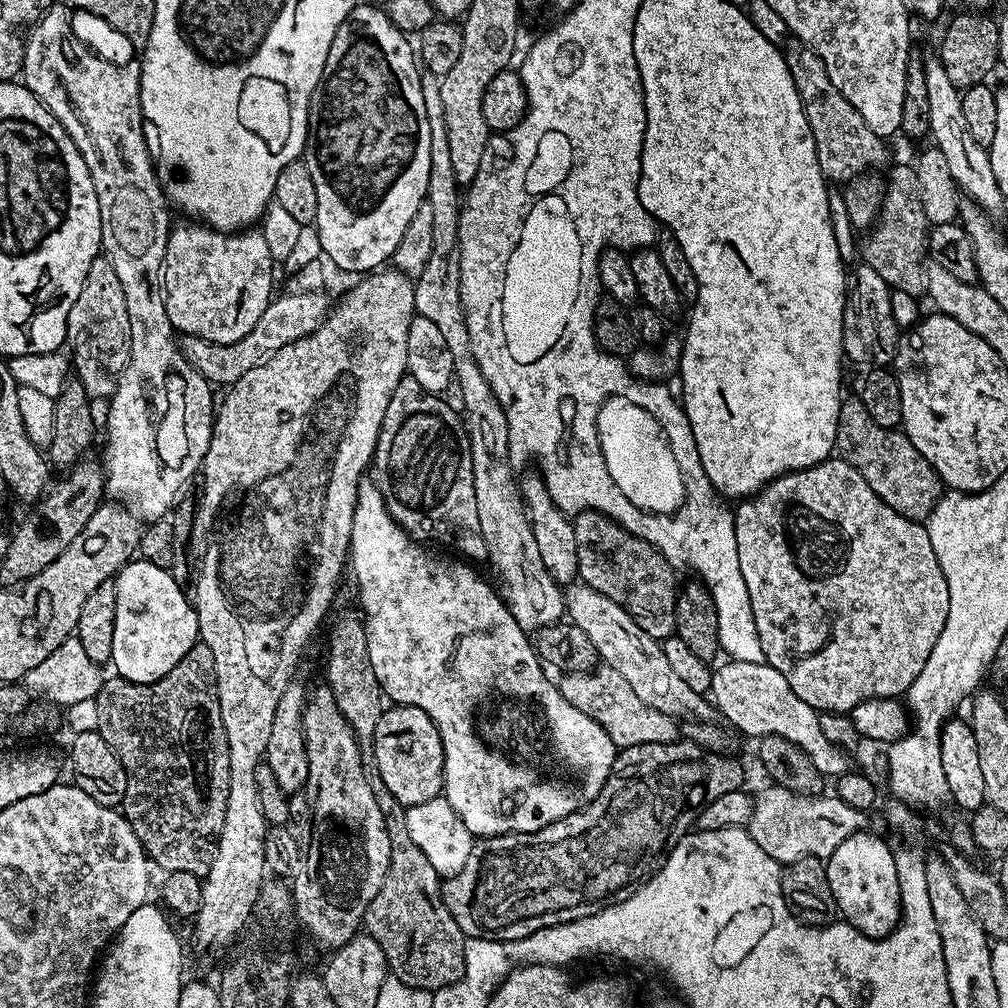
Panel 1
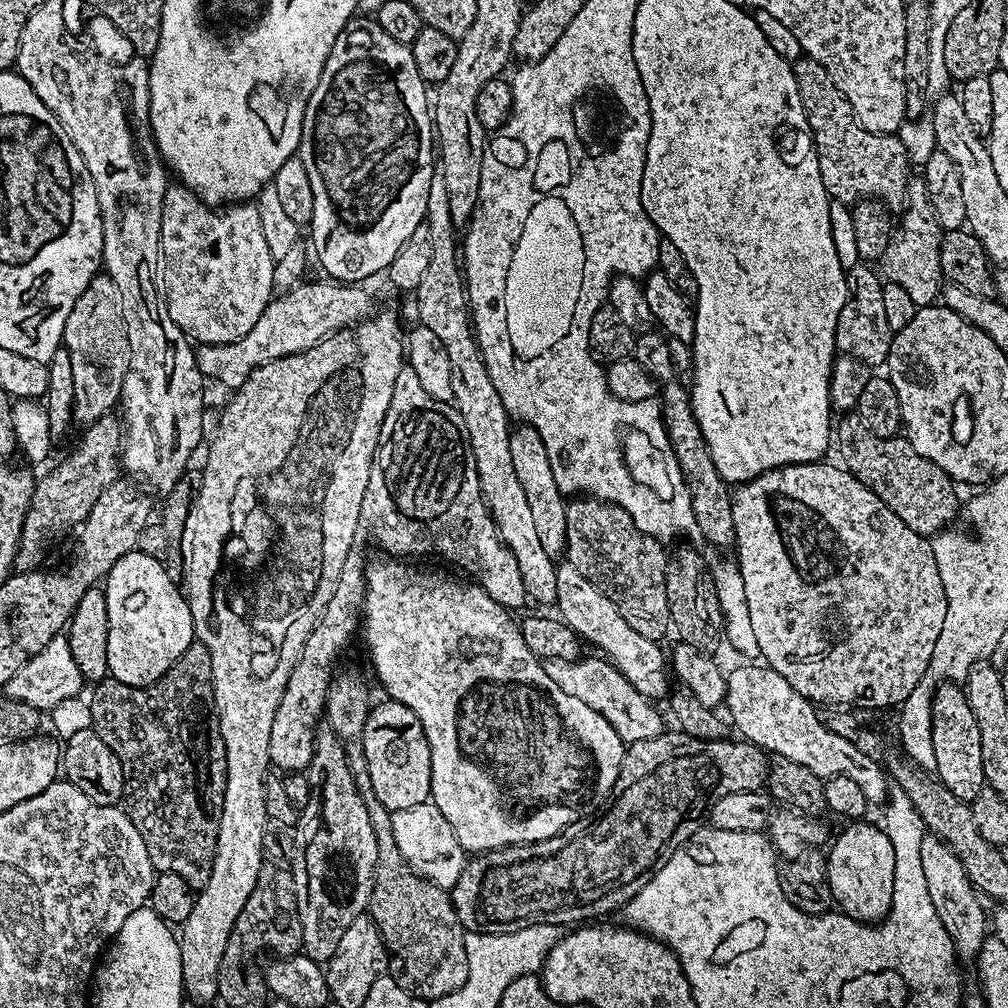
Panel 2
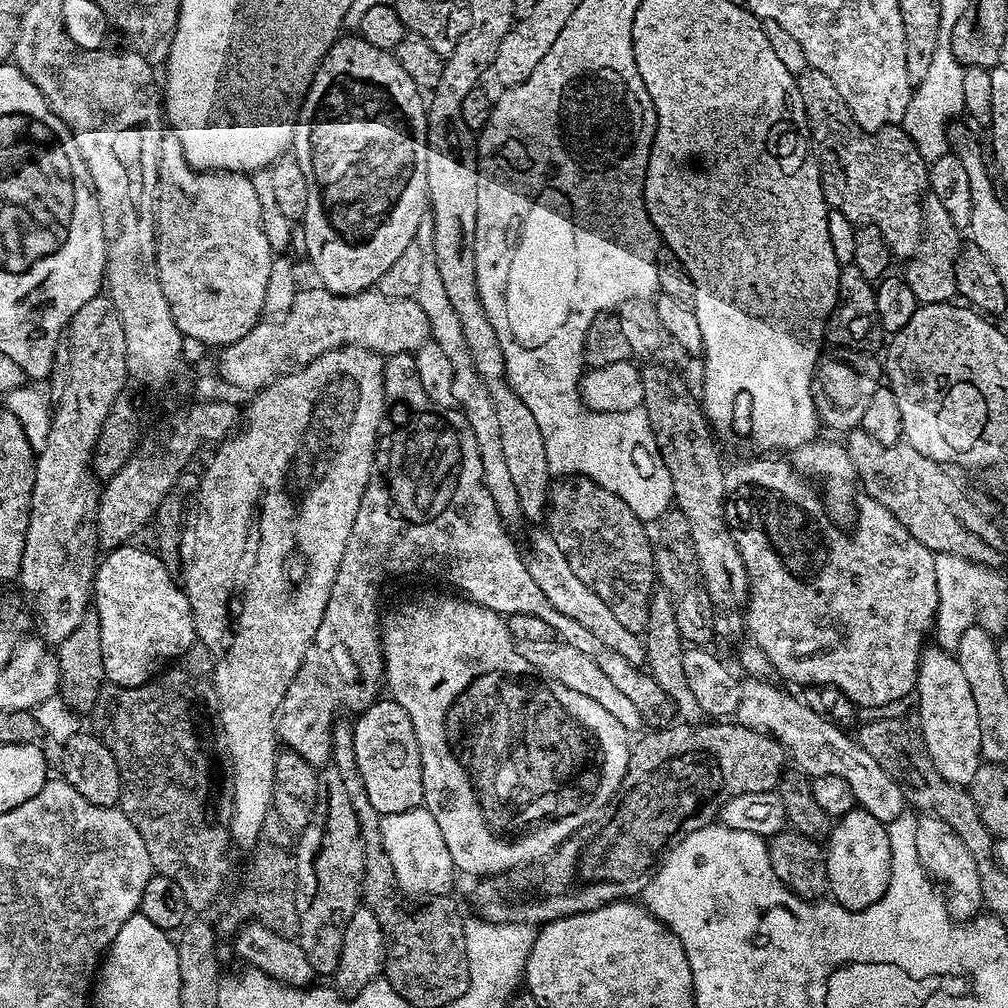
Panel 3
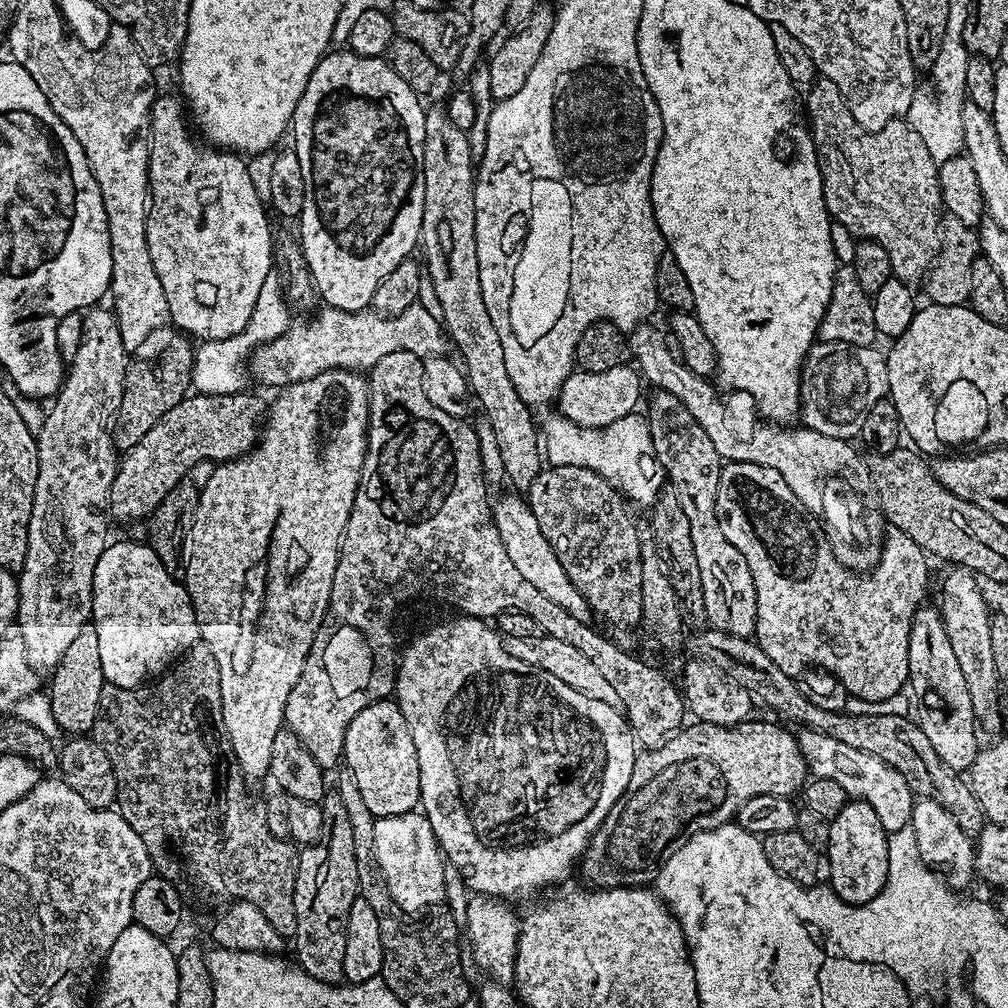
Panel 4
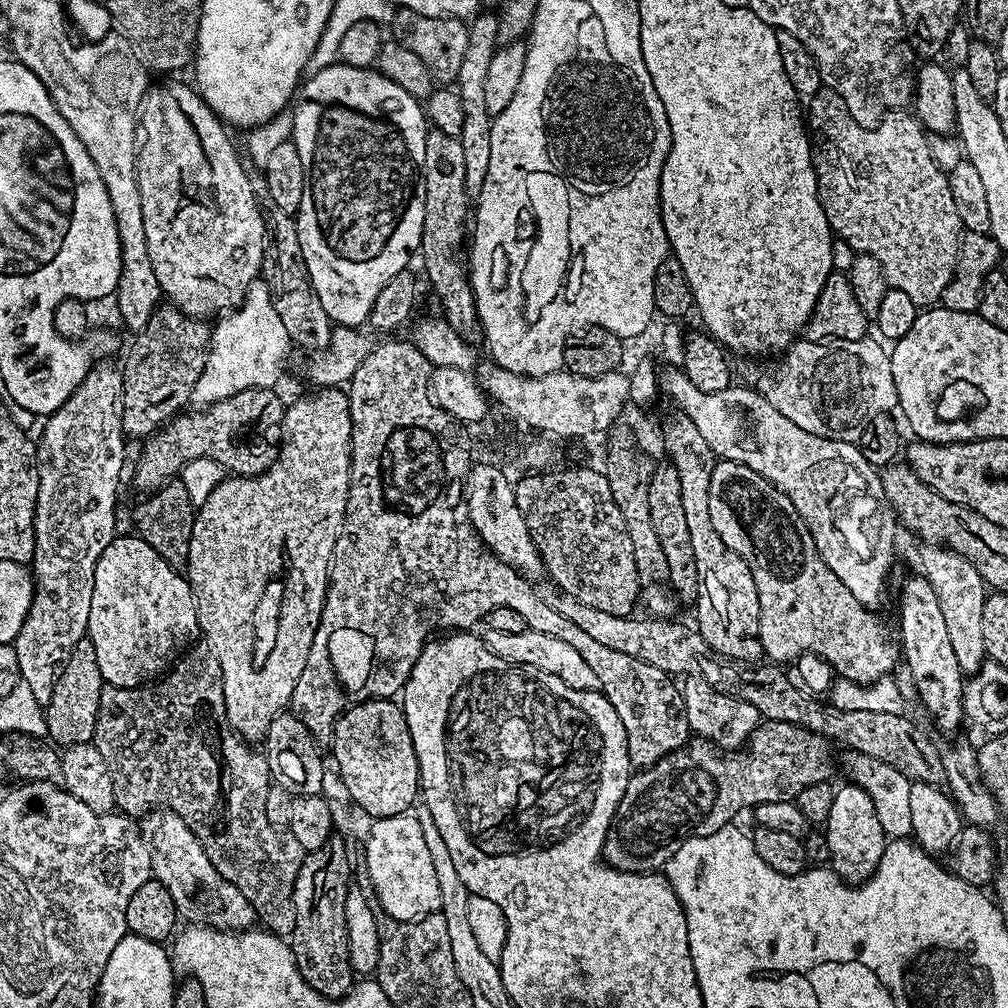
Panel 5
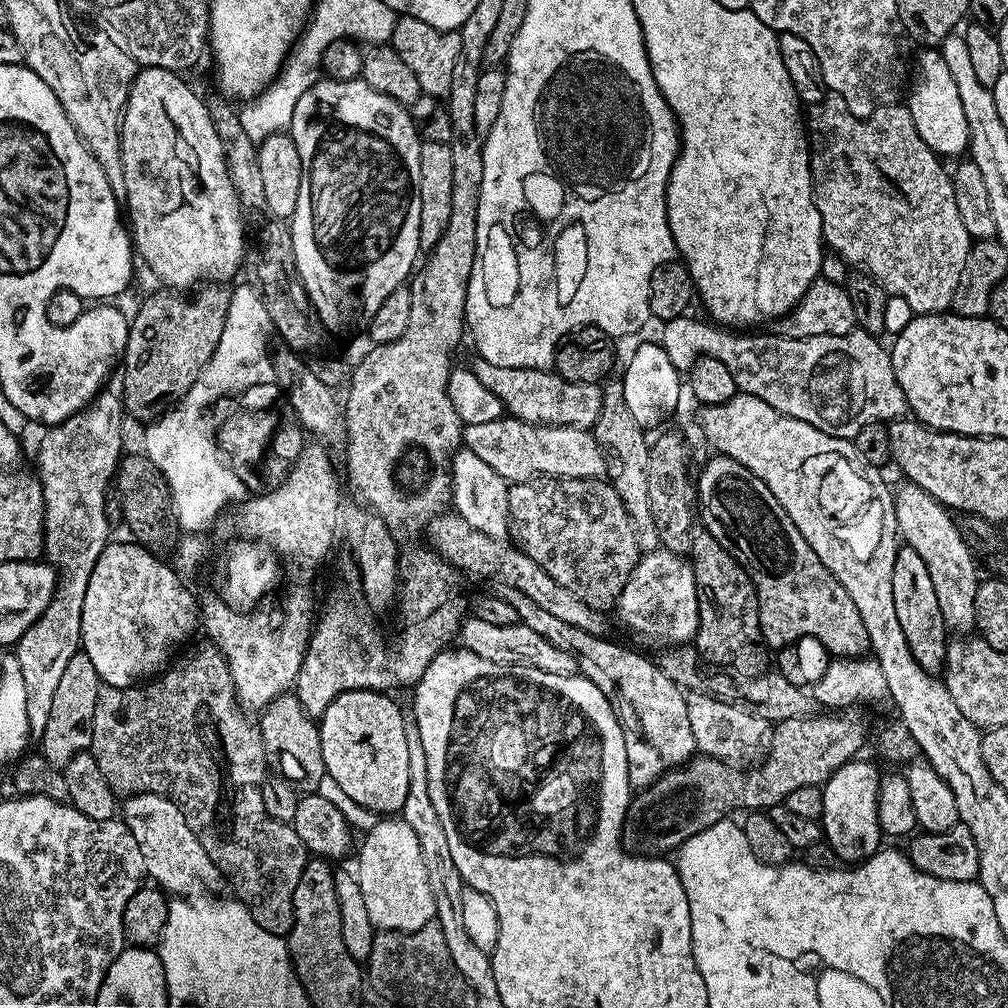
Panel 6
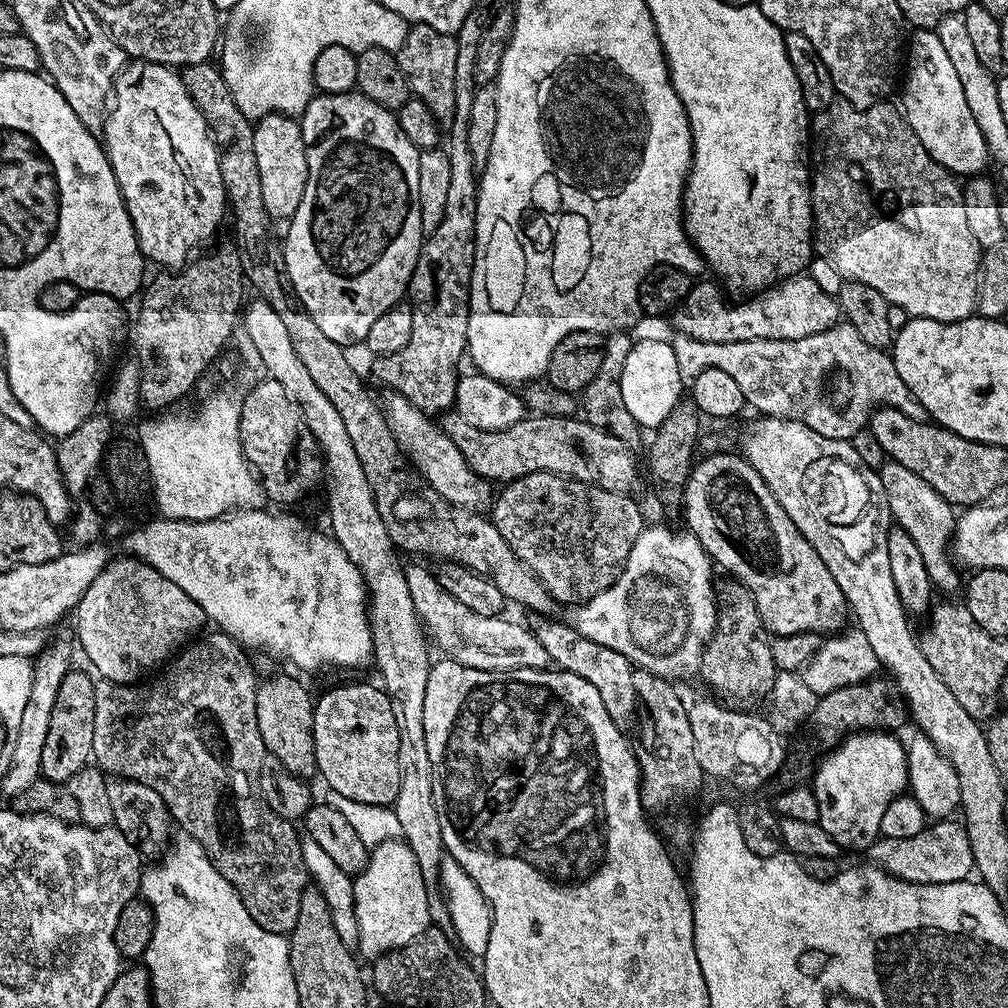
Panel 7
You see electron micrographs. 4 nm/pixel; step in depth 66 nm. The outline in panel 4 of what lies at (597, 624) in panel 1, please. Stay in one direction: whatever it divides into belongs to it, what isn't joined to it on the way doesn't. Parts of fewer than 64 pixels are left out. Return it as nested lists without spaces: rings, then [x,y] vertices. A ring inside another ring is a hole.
[[[511,494],[491,505],[492,523],[502,538],[502,546],[506,546],[506,554],[510,554],[510,562],[524,575],[526,582],[531,582],[541,594],[546,594],[550,602],[558,602],[562,610],[574,614],[574,618],[588,620],[590,609],[586,598],[578,588],[570,582],[566,570],[562,570],[562,562],[550,546],[546,534],[542,534],[542,526],[538,526],[538,518],[534,518],[532,509],[523,495]]]

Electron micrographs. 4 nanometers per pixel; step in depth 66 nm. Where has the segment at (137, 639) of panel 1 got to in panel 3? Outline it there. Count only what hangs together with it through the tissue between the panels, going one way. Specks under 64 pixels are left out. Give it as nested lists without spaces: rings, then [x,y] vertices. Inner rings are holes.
[[[121,546],[111,549],[105,556],[108,557],[106,557],[105,560],[103,557],[103,559],[99,561],[94,581],[94,611],[98,614],[100,625],[102,626],[102,662],[104,663],[104,674],[109,684],[117,684],[118,686],[126,686],[127,688],[137,688],[139,684],[147,684],[169,661],[173,658],[183,656],[185,650],[192,647],[194,641],[197,639],[197,635],[195,626],[192,624],[191,607],[188,604],[188,599],[185,596],[183,587],[168,573],[166,566],[160,561],[160,557],[155,551],[148,551],[131,546]]]

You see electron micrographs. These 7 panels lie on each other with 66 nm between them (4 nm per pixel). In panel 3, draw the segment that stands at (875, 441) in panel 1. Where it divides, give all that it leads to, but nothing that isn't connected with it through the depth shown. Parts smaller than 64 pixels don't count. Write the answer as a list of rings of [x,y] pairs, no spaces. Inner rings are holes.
[[[855,427],[847,433],[846,447],[850,454],[850,462],[854,464],[854,470],[859,483],[868,491],[868,496],[883,511],[894,514],[922,546],[926,546],[933,554],[945,552],[960,556],[963,560],[970,560],[974,564],[987,564],[989,566],[999,565],[1000,551],[1004,548],[1004,536],[1000,528],[960,489],[960,484],[951,476],[945,465],[934,462],[926,454],[918,454],[914,446],[907,442],[882,446],[882,442],[874,442],[870,434],[866,434]]]

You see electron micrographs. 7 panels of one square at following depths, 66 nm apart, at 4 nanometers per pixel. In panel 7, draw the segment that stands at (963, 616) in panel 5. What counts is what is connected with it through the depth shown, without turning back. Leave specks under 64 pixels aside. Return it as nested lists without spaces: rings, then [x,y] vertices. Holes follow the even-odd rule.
[[[885,462],[878,471],[895,527],[906,530],[906,534],[914,538],[914,543],[922,553],[922,562],[926,562],[926,570],[932,579],[933,589],[940,591],[941,588],[944,592],[952,592],[959,584],[961,587],[962,576],[960,580],[959,574],[956,573],[957,565],[950,555],[952,533],[956,530],[958,519],[957,509],[949,504],[946,498],[942,498],[942,494],[934,490],[934,486],[918,478],[918,474],[906,470],[906,466]]]

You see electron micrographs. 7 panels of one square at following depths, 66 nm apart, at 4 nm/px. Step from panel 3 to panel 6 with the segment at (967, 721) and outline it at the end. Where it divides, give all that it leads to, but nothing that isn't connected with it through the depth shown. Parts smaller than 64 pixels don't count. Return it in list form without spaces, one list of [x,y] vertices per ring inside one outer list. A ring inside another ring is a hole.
[[[907,546],[897,547],[892,585],[894,611],[898,613],[902,634],[906,634],[906,642],[918,666],[933,674],[943,673],[944,661],[948,658],[950,632],[942,618],[942,610],[938,610],[938,598],[934,595],[934,581],[930,579],[930,570],[926,570],[926,562],[922,562],[918,550]]]

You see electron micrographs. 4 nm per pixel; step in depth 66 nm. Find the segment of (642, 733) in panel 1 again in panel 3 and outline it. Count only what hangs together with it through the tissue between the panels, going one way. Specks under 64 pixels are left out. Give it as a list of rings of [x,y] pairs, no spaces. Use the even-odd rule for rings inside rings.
[[[556,638],[548,642],[526,642],[519,645],[519,649],[522,658],[526,658],[526,662],[530,662],[530,666],[534,666],[549,680],[556,680],[562,686],[570,686],[570,690],[598,702],[598,706],[602,706],[624,728],[635,730],[636,727],[641,727],[642,721],[638,706],[634,706],[634,702],[630,702],[630,698],[626,698],[626,694],[622,694],[622,690],[618,690],[618,686],[614,686],[614,682],[610,682],[610,678],[606,678],[606,674],[602,674],[598,662],[594,662],[594,658],[582,654],[582,650]]]

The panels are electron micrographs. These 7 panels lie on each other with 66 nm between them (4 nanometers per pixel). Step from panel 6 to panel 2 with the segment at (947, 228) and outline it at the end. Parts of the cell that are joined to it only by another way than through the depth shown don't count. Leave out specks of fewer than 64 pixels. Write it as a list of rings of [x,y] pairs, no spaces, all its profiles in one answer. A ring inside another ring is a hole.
[[[801,55],[800,59],[792,64],[792,73],[794,82],[798,82],[798,98],[802,98],[802,106],[806,110],[806,118],[812,131],[812,145],[816,147],[818,170],[822,174],[822,186],[826,186],[829,197],[849,206],[866,199],[880,200],[888,206],[893,206],[899,200],[901,203],[908,191],[910,161],[906,154],[906,146],[902,146],[899,135],[871,132],[863,128],[856,121],[850,102],[846,102],[838,86],[834,86],[830,74],[826,74],[824,67],[811,60],[809,56]]]

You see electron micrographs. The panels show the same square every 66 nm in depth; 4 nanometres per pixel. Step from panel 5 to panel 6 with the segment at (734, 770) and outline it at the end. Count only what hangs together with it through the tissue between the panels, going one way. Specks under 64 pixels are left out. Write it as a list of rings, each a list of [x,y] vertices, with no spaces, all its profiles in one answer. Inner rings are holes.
[[[844,710],[839,714],[824,714],[828,716],[809,714],[779,721],[771,729],[771,744],[766,755],[759,763],[747,770],[741,770],[731,764],[723,764],[721,760],[716,760],[712,756],[700,754],[689,760],[687,764],[681,764],[680,767],[667,772],[665,776],[658,777],[649,788],[637,791],[628,806],[630,823],[626,828],[627,847],[637,848],[640,851],[637,853],[640,854],[668,854],[671,848],[672,851],[679,849],[680,845],[694,834],[714,826],[714,822],[736,814],[732,812],[738,811],[739,808],[771,810],[783,805],[784,800],[790,798],[793,790],[815,784],[823,786],[843,764],[853,759],[859,753],[856,751],[863,746],[864,739],[868,736],[868,720],[860,712],[863,711]]]

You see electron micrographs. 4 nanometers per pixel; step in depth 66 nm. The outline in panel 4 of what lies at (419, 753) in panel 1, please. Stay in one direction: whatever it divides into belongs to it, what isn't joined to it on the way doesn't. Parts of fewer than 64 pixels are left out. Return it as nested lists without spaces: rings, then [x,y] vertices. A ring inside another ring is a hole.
[[[395,699],[379,700],[354,714],[350,726],[346,726],[342,760],[347,772],[354,774],[354,782],[358,784],[358,791],[362,794],[362,799],[372,816],[379,818],[417,811],[420,803],[418,750],[414,750],[414,738],[410,734],[410,726]]]

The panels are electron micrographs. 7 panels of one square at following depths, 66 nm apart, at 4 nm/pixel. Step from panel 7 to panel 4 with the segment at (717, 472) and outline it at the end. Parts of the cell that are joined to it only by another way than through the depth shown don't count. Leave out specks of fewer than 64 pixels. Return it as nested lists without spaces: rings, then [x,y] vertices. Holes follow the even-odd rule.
[[[737,460],[721,467],[716,517],[722,526],[722,534],[726,534],[733,546],[738,546],[738,554],[742,554],[742,558],[746,558],[746,566],[750,566],[756,591],[754,639],[778,670],[796,678],[805,669],[824,669],[840,680],[849,697],[864,700],[882,700],[905,691],[910,630],[917,610],[925,603],[930,563],[914,538],[902,534],[902,530],[889,527],[884,534],[876,567],[865,576],[857,574],[838,562],[820,521],[805,510],[802,502],[798,502],[794,490],[786,486],[778,470]]]

